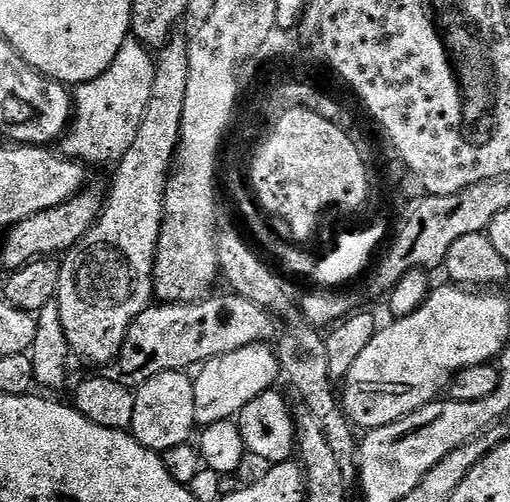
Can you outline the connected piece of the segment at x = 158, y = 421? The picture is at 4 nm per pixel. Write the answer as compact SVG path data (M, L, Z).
M185 371L161 372L137 385L129 426L132 435L148 450L159 454L167 452L172 446L187 443L196 432L193 386L193 379Z

